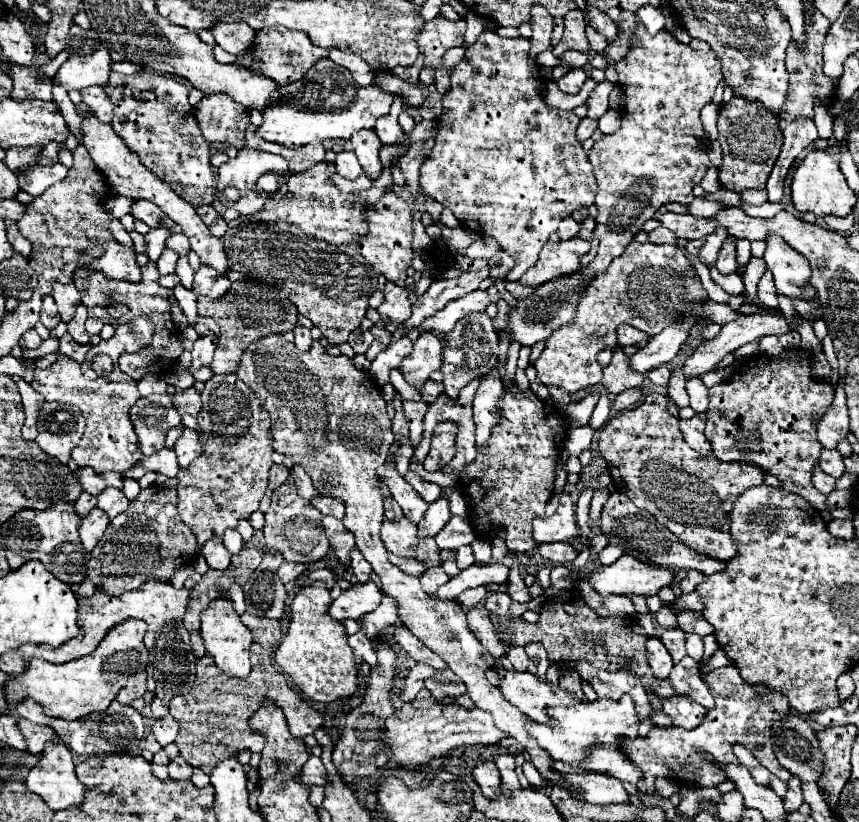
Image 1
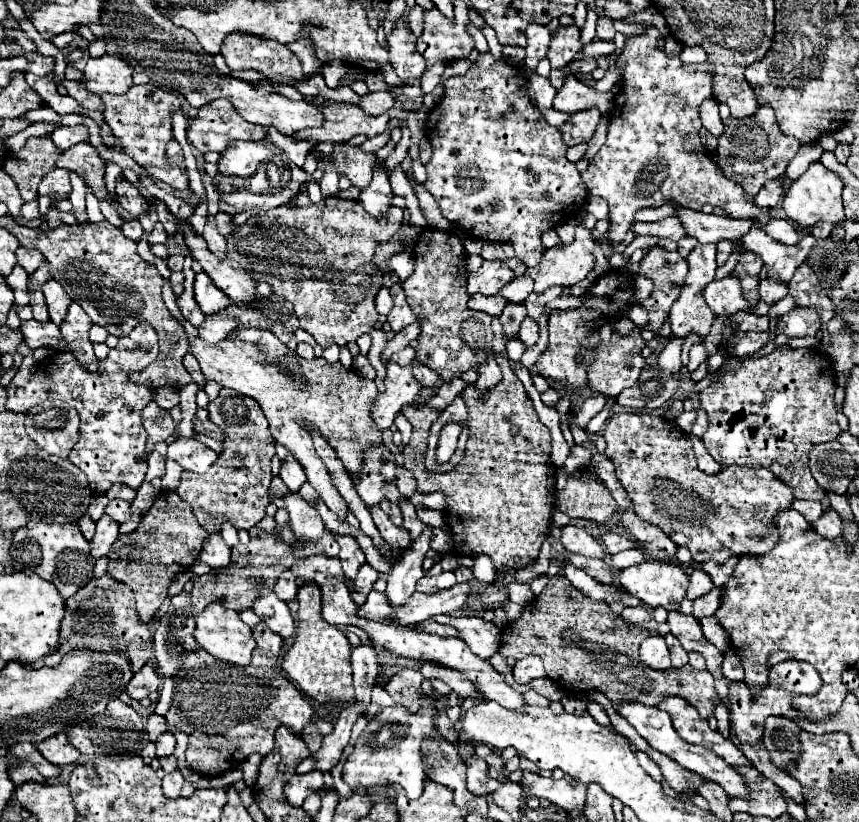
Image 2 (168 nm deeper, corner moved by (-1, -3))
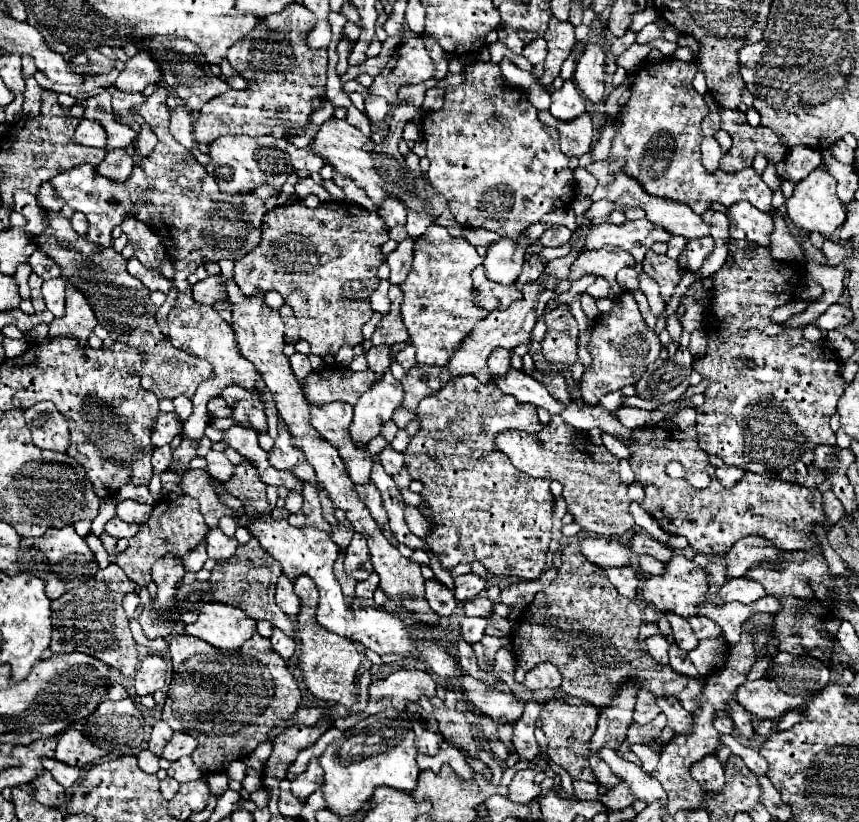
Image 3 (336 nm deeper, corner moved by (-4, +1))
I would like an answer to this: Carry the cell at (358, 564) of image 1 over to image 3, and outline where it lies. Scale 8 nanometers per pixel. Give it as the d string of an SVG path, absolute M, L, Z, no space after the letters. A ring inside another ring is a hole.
M370 574L370 578L362 580L356 584L356 596L362 596L362 598L372 598L374 590L378 588L378 574Z

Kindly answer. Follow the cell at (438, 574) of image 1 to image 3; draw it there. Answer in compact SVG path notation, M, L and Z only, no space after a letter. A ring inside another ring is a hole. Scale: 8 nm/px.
M426 580L426 600L430 608L440 616L450 616L456 610L456 598L448 586L440 580Z

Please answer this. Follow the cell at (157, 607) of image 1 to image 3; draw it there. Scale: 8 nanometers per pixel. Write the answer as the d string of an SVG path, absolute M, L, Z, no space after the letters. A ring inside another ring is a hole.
M110 564L105 569L99 569L94 578L90 578L88 582L84 582L82 586L66 592L64 596L56 598L52 602L52 646L50 650L54 654L62 654L62 652L84 652L90 656L96 656L100 660L104 660L108 666L118 666L122 668L122 672L126 676L132 676L136 666L138 666L138 646L136 650L126 650L128 644L134 644L130 628L126 626L126 614L123 610L122 600L128 593L138 593L140 586L128 579L125 572L116 564Z

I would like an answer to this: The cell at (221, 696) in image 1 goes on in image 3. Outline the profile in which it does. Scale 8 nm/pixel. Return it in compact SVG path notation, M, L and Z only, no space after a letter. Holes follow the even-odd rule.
M254 634L240 650L226 652L212 648L210 644L194 638L194 636L174 636L170 640L170 656L172 656L172 682L168 688L168 698L162 708L162 718L168 720L172 730L192 734L198 740L198 748L192 754L194 764L203 774L226 772L232 760L246 760L254 748L262 742L268 742L268 732L278 722L290 722L302 702L302 692L294 674L288 670L286 660L278 658L270 650L270 638ZM222 686L222 688L218 688ZM214 762L224 762L222 770L214 766ZM210 765L210 766L209 766Z

